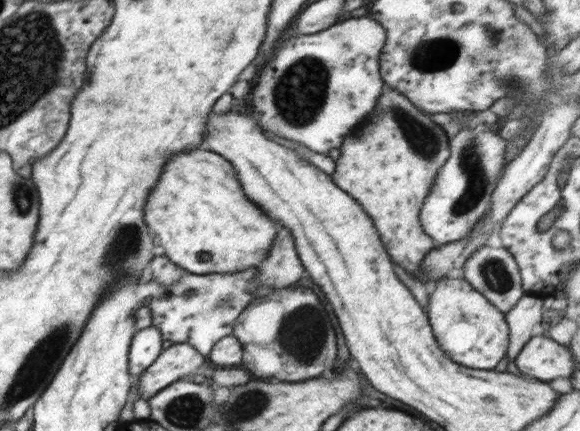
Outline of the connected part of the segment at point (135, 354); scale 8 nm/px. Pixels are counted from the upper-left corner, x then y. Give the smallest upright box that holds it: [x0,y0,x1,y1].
[128,324,163,381]

